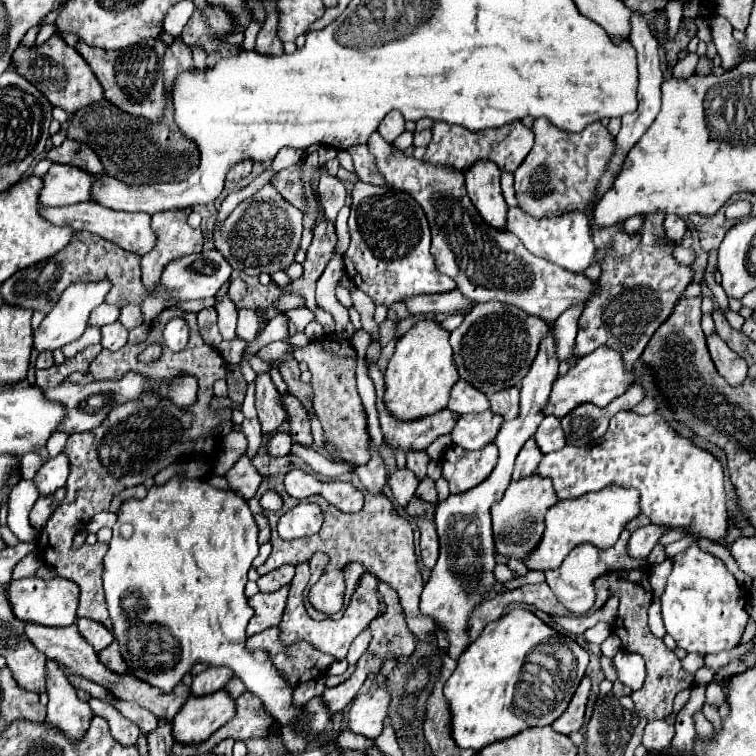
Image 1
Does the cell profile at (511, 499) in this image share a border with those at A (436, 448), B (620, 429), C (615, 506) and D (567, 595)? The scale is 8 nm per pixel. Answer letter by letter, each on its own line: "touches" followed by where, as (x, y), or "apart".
A: apart
B: touches (551, 484)
C: touches (542, 532)
D: apart

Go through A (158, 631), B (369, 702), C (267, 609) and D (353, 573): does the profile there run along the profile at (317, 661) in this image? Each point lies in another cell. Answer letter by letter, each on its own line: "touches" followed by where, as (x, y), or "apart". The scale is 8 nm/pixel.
A: touches (272, 661)
B: apart
C: touches (263, 629)
D: apart

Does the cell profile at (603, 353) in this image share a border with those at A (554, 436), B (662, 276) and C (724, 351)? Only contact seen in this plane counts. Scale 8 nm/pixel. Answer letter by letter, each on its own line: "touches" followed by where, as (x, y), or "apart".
A: touches (553, 415)
B: touches (614, 349)
C: apart

